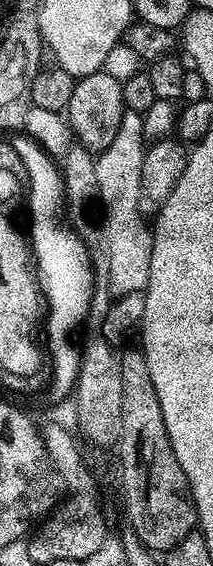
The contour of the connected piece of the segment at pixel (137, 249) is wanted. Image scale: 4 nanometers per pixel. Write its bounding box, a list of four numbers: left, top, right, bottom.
[95,110,153,297]

